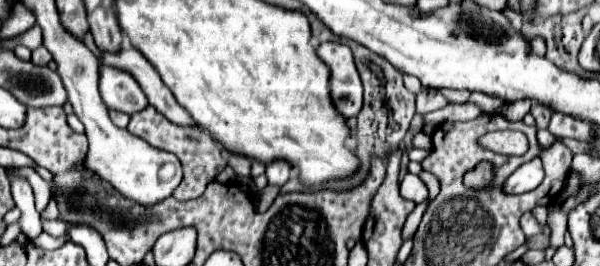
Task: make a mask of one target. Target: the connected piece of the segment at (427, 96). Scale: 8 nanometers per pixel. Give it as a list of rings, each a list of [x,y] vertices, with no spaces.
[[[423,88],[417,94],[417,114],[429,114],[433,110],[439,110],[443,106],[447,106],[449,100],[443,98],[443,94],[439,90],[433,88]]]

